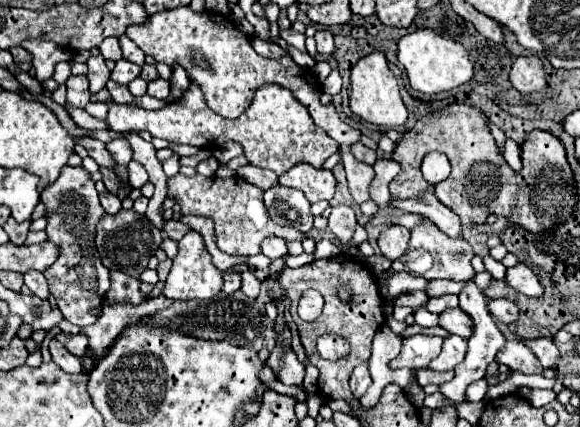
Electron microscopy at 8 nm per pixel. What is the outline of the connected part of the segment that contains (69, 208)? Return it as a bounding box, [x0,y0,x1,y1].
[40,165,110,327]

